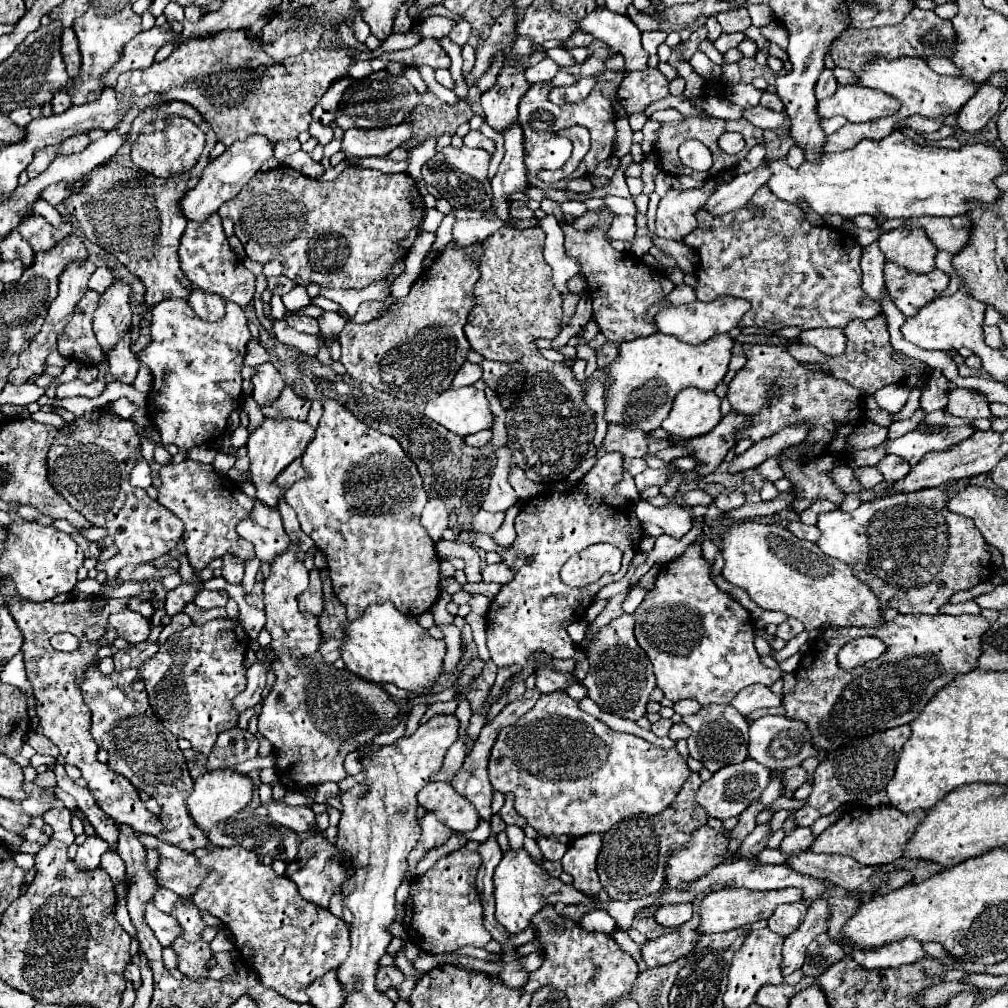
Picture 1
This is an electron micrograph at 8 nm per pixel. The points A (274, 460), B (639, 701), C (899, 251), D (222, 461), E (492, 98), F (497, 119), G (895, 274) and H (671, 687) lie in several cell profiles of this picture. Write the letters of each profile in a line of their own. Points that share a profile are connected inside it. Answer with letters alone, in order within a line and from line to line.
A
B
C
D
E F
G
H

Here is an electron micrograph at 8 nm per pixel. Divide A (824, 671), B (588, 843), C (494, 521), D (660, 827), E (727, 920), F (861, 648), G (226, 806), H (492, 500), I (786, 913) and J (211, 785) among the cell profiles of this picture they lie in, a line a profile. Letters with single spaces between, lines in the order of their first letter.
A
B
C
D
E
F
G J
H
I

